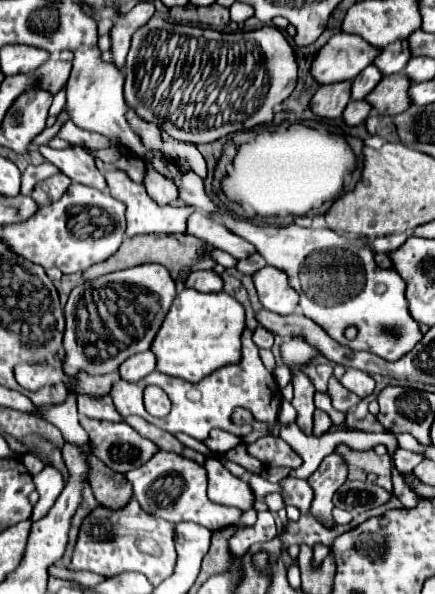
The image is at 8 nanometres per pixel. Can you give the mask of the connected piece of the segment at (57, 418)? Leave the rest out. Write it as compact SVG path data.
M69 394L67 400L63 404L57 404L57 406L47 406L39 412L33 412L37 418L57 426L65 438L65 442L71 442L71 444L87 444L89 442L89 436L87 432L81 428L79 424L79 414L77 414L77 394Z

